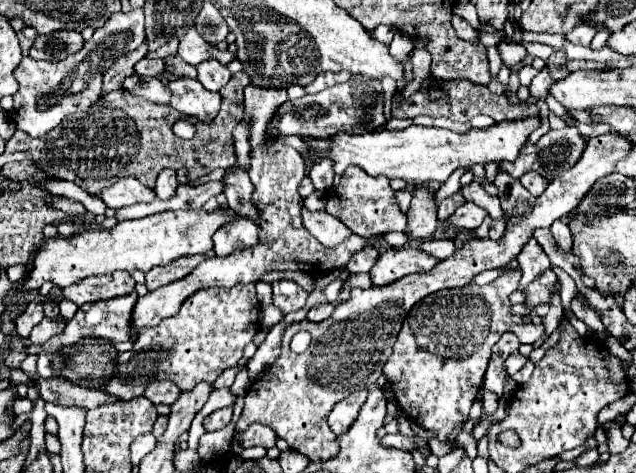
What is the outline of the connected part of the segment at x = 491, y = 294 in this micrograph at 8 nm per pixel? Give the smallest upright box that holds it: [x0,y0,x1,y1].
[384,272,546,444]

